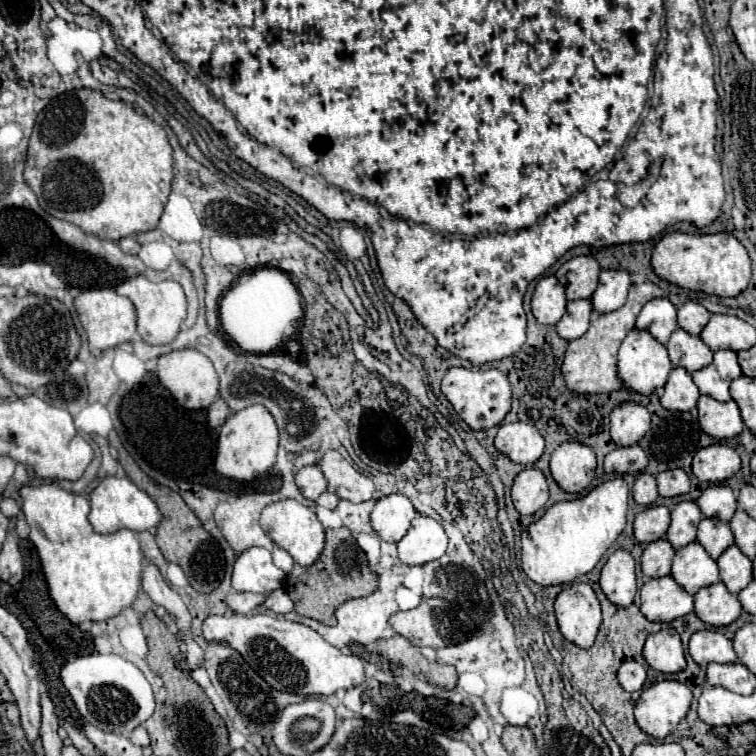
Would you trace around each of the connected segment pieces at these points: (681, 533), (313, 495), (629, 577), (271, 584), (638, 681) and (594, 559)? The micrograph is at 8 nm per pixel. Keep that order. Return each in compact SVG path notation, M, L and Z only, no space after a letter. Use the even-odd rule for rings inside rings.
M679 502L675 510L671 512L671 526L667 530L667 540L673 544L673 548L681 548L685 544L695 542L697 526L703 520L703 514L697 506L697 502Z
M317 466L301 468L295 476L295 482L297 482L299 490L303 492L303 496L309 500L317 500L327 490L327 480Z
M615 550L601 570L599 584L613 604L629 606L637 592L633 556L627 550Z
M265 548L245 550L233 570L233 588L237 592L273 592L285 582L285 572L281 572Z
M629 660L629 662L621 664L621 668L617 672L617 678L619 678L619 684L627 692L635 692L635 690L641 690L641 686L643 686L643 682L647 678L647 670L637 660Z
M617 476L595 486L581 498L553 504L521 534L523 572L539 586L573 582L575 578L591 572L625 528L627 500L629 486L621 476Z

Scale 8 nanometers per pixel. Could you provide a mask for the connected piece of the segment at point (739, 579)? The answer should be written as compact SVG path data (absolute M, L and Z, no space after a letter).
M735 544L719 556L717 564L721 580L733 594L739 594L753 580L753 562Z

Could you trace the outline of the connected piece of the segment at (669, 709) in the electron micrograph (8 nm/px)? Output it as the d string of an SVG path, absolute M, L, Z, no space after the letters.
M663 680L643 690L635 702L635 720L653 738L665 738L689 712L693 694L679 680Z

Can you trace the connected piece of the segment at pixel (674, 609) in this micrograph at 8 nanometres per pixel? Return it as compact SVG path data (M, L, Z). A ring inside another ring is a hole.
M673 576L651 578L641 588L641 612L651 622L671 622L693 612L693 596Z

